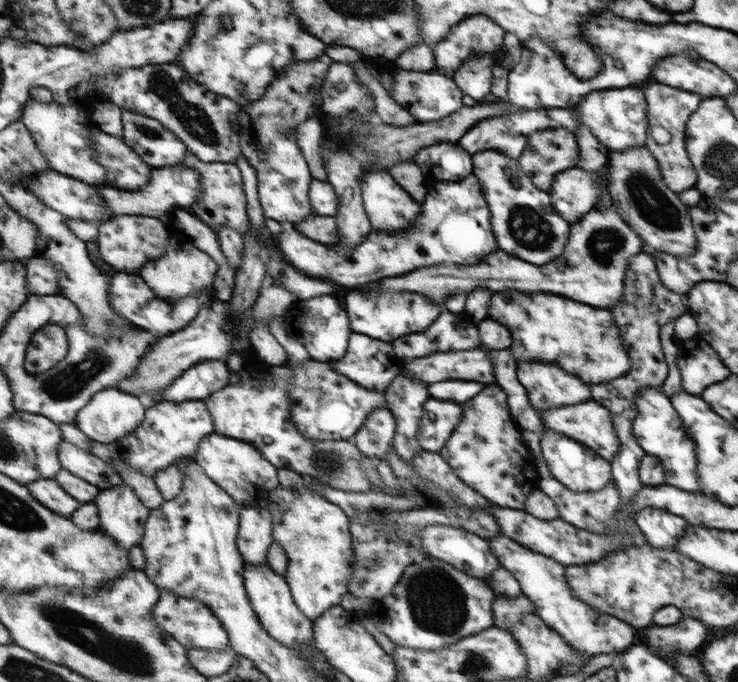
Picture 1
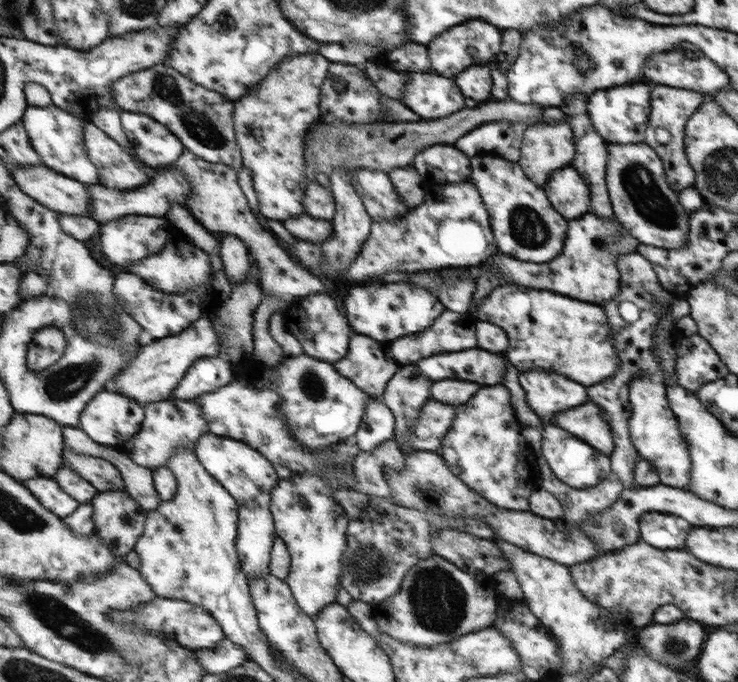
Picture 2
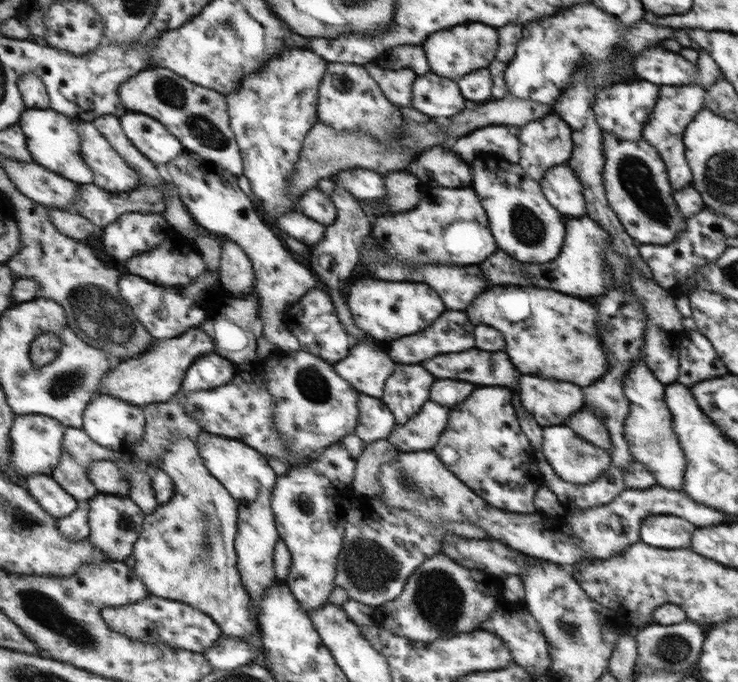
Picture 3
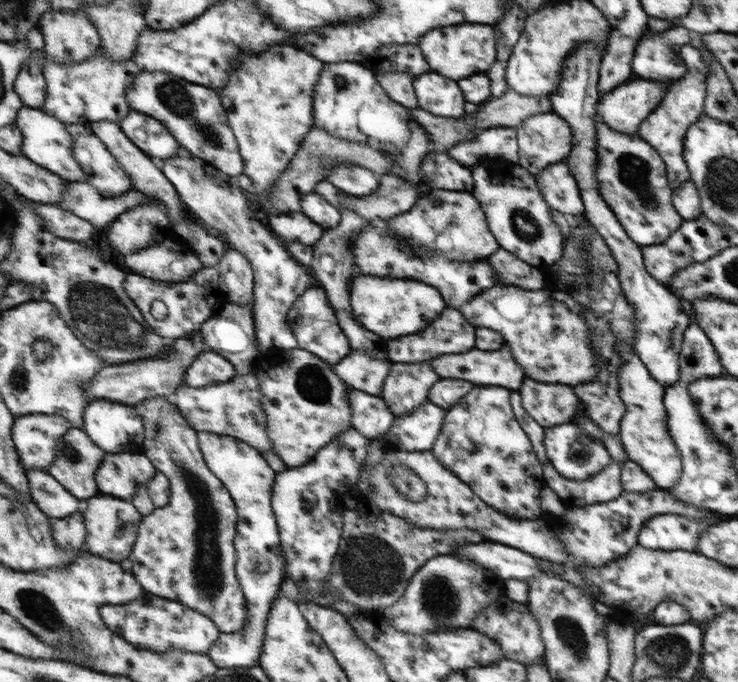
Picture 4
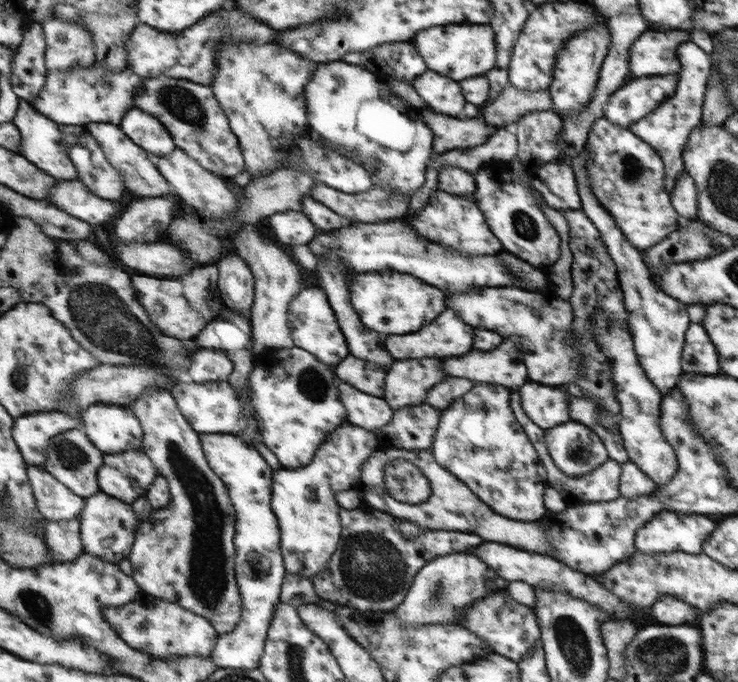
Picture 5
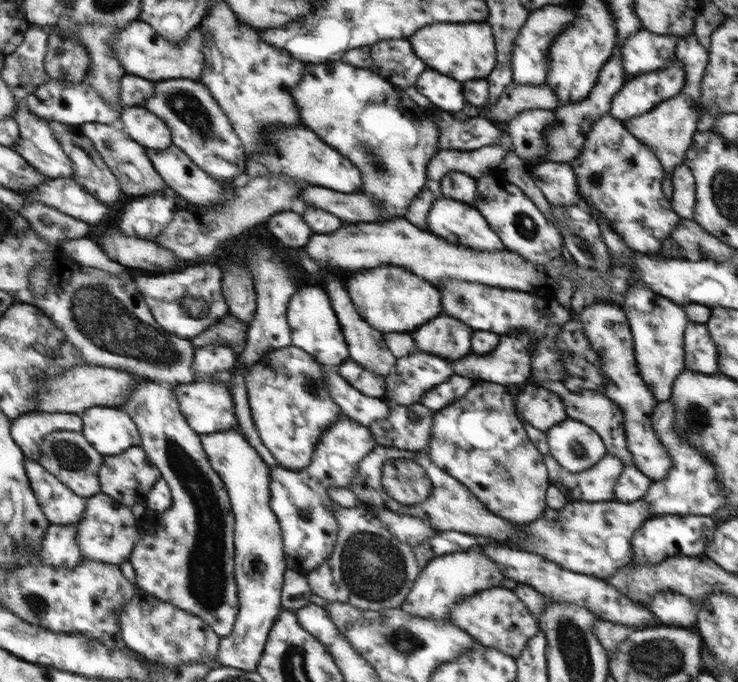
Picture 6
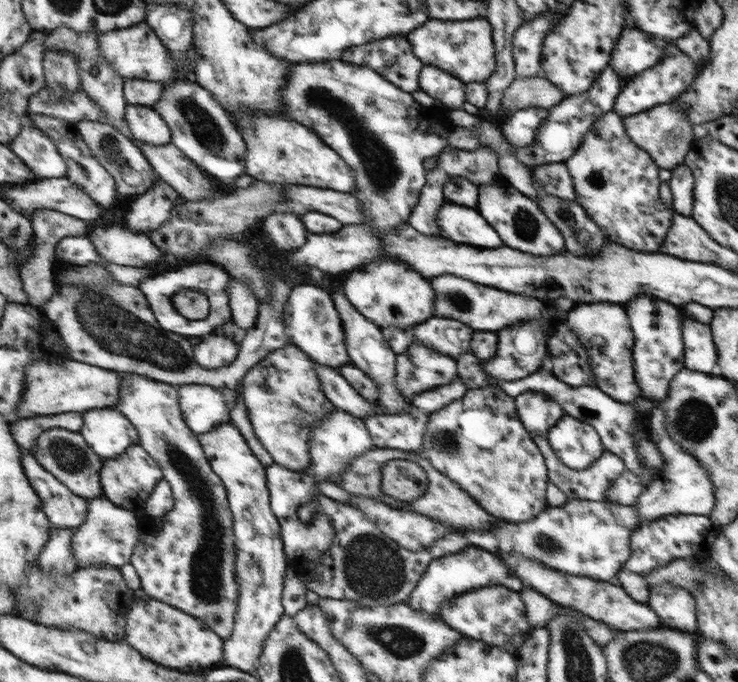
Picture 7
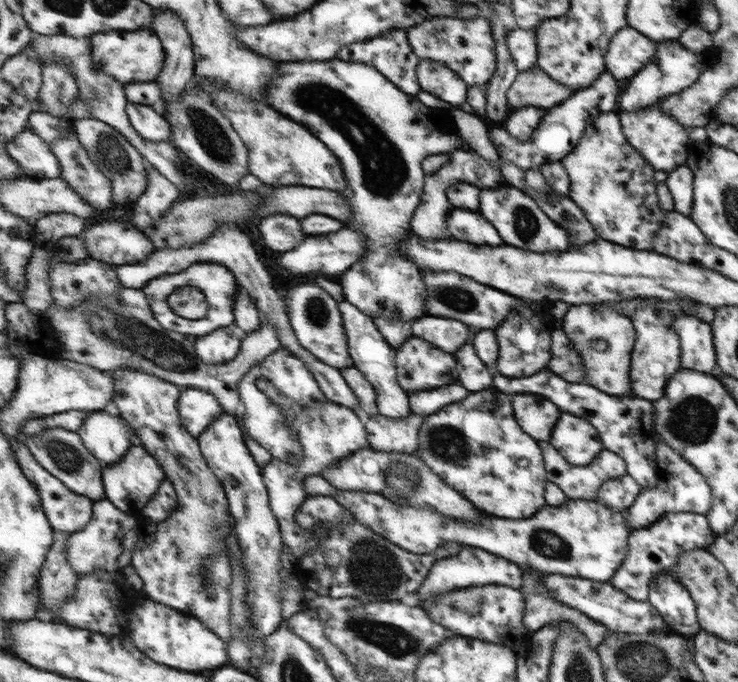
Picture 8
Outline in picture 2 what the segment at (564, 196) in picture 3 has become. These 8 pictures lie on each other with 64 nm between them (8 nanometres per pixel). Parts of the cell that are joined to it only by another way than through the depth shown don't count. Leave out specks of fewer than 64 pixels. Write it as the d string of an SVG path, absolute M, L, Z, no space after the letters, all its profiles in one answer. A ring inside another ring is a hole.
M574 167L559 168L548 175L542 186L543 192L565 220L577 219L591 210L591 188Z

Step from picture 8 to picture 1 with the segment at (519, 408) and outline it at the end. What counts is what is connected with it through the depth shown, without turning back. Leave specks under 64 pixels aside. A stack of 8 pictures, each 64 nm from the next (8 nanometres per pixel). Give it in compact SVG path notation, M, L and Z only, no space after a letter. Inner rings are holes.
M519 361L517 380L525 387L536 411L577 405L591 398L591 384L569 374L564 368L545 361Z

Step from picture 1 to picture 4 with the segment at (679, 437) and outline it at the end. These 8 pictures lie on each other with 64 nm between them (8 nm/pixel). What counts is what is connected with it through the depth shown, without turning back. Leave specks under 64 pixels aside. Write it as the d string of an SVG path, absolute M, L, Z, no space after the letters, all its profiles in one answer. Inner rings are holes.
M613 342L613 348L621 359L621 366L617 372L617 385L619 385L619 399L623 401L625 412L620 421L619 437L625 458L637 463L658 489L671 489L680 481L683 463L676 443L673 443L671 436L668 435L667 412L663 403L664 386L649 374L631 343Z

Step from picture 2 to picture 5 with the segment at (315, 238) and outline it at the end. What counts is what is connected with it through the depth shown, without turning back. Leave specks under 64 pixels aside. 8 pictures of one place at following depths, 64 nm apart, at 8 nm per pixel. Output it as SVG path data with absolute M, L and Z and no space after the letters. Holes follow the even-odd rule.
M300 211L273 214L270 218L267 217L267 225L274 240L285 244L287 248L293 244L307 244L319 234L315 225Z

